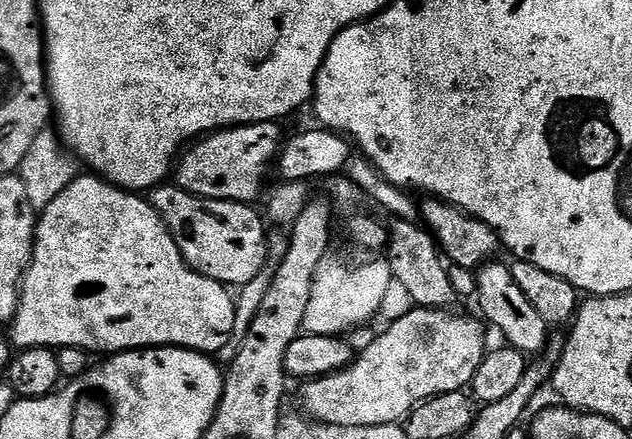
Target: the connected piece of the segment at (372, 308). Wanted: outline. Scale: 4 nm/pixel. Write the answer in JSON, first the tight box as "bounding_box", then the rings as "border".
{"bounding_box":[302,256,393,336],"border":[[[326,256],[320,263],[315,273],[315,281],[312,282],[311,298],[304,314],[302,330],[308,335],[315,336],[342,336],[345,331],[353,329],[371,320],[382,307],[390,289],[393,289],[393,274],[391,273],[388,260],[383,257],[377,261],[371,261],[363,265],[347,265],[335,256]]]}

